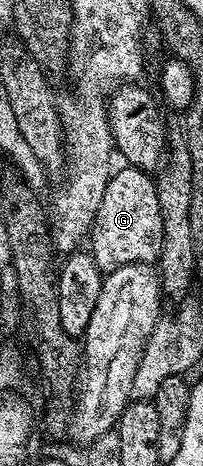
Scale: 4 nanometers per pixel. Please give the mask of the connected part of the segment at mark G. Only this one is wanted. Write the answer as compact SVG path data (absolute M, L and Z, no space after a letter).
M123 166L123 169L112 175L105 186L105 198L101 198L101 210L97 210L97 218L89 233L89 251L97 262L99 271L106 274L116 272L121 266L130 264L154 265L162 250L162 210L158 204L156 181L148 173L139 168Z

